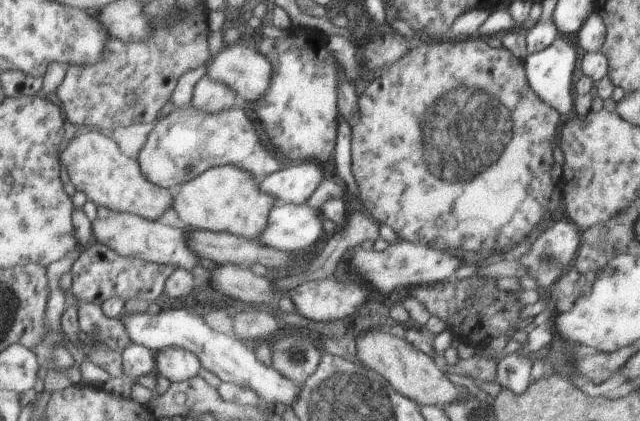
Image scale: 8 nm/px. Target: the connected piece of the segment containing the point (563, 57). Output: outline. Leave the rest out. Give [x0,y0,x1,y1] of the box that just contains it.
[524,37,576,116]

